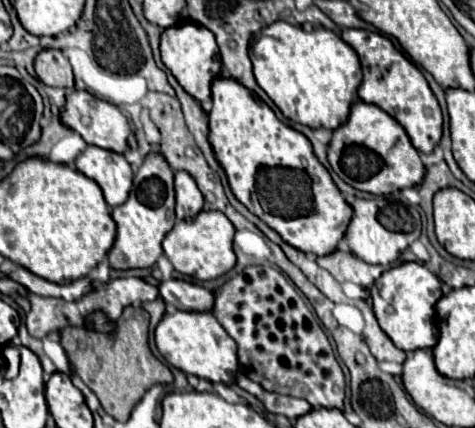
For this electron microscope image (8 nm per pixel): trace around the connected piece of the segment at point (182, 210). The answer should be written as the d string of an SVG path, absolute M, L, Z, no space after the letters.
M186 171L176 173L176 217L188 219L200 213L204 207L204 197L194 183L194 177Z

